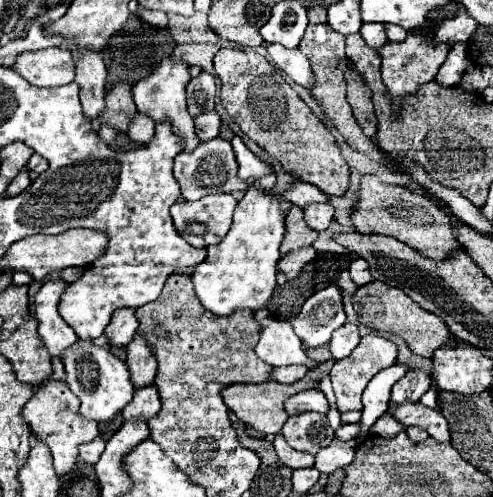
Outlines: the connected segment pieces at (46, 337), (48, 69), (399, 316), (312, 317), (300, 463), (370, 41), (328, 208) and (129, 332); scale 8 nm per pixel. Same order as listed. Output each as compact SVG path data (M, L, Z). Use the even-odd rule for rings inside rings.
M48 280L38 290L34 300L34 312L38 320L38 336L50 356L64 358L66 350L76 344L74 330L60 318L58 300L64 290L64 280Z
M44 48L22 52L12 66L22 78L34 86L64 86L74 80L74 58L66 48Z
M370 282L370 284L360 286L352 294L352 304L354 304L354 310L358 314L360 324L364 324L372 330L378 330L378 332L390 332L390 334L400 336L414 354L424 356L424 358L430 358L432 350L444 346L444 342L452 336L448 332L448 328L444 326L440 316L434 316L432 312L422 310L400 288L392 288L392 286L386 286L382 282Z
M330 284L328 288L312 294L302 304L302 310L286 322L294 328L304 348L318 348L328 344L332 332L346 322L338 286Z
M276 435L273 446L276 448L278 458L292 470L296 468L314 468L315 457L305 452L292 450L282 435Z
M362 24L360 34L362 34L364 42L366 42L368 46L372 46L372 48L380 48L382 42L388 42L382 24Z
M316 202L304 208L304 220L312 230L326 230L330 226L334 214L334 206L330 202Z
M120 308L116 314L112 314L110 324L104 330L104 336L108 336L108 348L124 348L132 342L134 334L138 330L138 320L134 316L132 308Z

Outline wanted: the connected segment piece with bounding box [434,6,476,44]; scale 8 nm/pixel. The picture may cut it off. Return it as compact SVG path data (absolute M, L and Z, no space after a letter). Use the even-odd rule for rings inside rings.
M462 6L452 20L446 20L444 24L434 28L434 36L436 36L436 42L456 44L456 42L466 42L472 36L474 28L476 28L476 20L470 18Z

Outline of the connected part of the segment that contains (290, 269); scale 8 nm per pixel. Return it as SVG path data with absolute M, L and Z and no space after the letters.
M304 246L304 248L298 248L298 250L292 250L288 254L284 254L278 262L278 270L286 274L288 280L296 278L298 272L316 256L316 250L312 246Z

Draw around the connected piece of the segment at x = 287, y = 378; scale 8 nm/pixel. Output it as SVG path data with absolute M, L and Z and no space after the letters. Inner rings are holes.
M278 366L278 368L272 368L270 380L276 380L280 384L292 384L300 380L306 372L308 372L308 366Z

